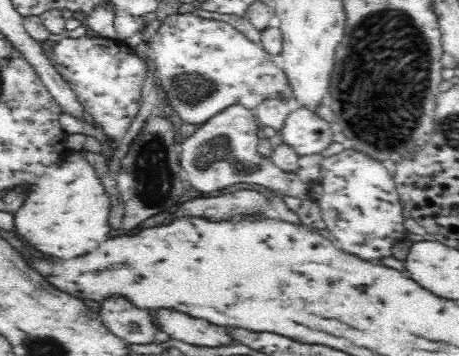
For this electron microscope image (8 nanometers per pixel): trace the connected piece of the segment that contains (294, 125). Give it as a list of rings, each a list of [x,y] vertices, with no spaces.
[[[302,107],[289,112],[282,125],[279,130],[281,142],[299,155],[321,153],[334,142],[333,132],[336,127],[329,127],[317,113]]]

